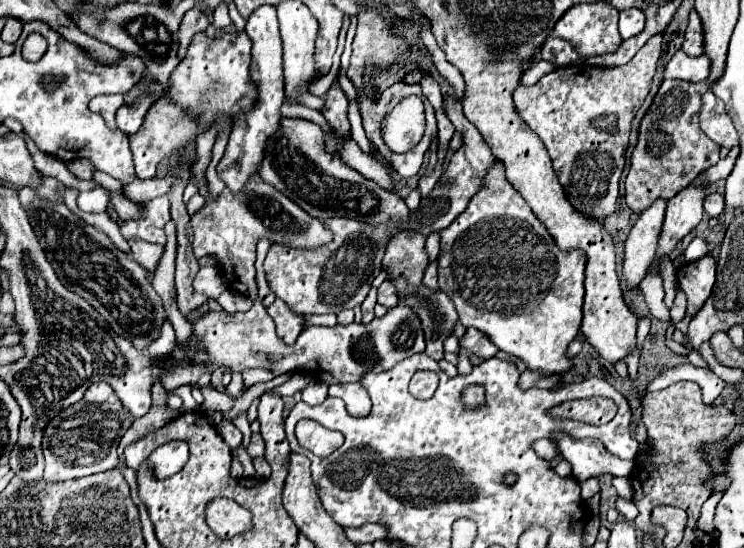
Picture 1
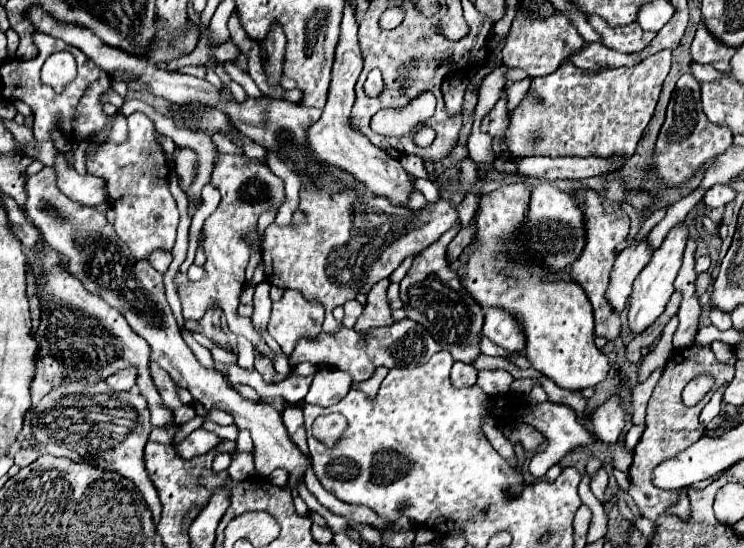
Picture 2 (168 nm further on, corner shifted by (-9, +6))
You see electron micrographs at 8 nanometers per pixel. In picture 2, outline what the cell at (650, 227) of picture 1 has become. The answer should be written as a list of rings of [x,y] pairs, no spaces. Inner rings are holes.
[[[643,239],[629,245],[617,255],[617,261],[611,273],[611,283],[607,289],[607,299],[617,313],[625,309],[629,301],[629,293],[633,291],[633,281],[637,279],[637,273],[641,273],[641,269],[649,263],[651,253],[653,249],[649,241]]]

